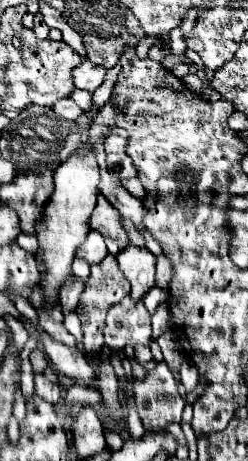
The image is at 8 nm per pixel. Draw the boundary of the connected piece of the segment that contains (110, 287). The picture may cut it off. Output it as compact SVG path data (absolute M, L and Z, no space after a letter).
M107 253L105 259L97 265L91 265L91 275L89 281L85 283L85 291L81 293L81 301L79 307L75 309L77 317L81 319L81 327L83 327L83 347L87 355L99 353L103 343L103 327L105 327L105 315L107 315L107 307L111 307L113 303L117 303L117 299L123 299L129 293L129 281L123 277L123 273L119 271L117 259L115 255Z

